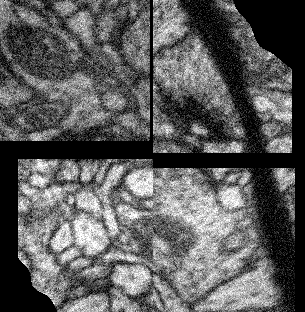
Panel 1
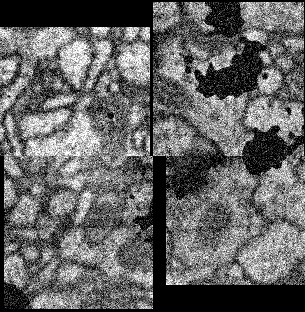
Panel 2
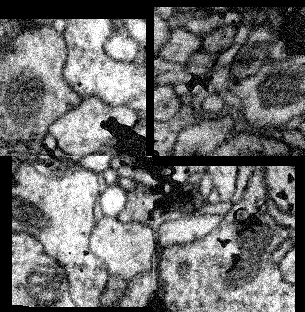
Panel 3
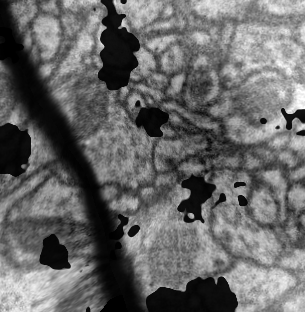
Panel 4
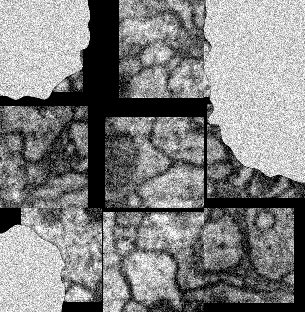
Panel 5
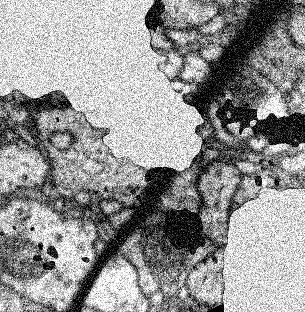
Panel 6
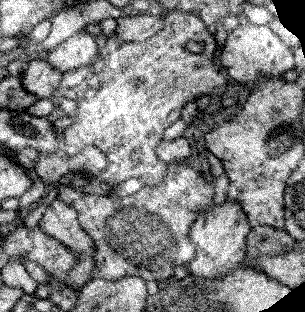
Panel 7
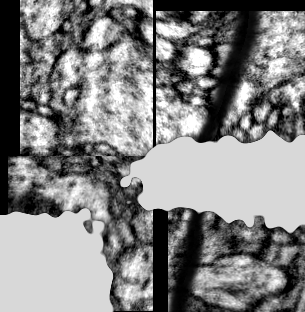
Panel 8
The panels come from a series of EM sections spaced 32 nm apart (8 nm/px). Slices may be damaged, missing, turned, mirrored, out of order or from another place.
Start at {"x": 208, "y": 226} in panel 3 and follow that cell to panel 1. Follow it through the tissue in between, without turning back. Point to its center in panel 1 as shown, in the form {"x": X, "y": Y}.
{"x": 172, "y": 305}

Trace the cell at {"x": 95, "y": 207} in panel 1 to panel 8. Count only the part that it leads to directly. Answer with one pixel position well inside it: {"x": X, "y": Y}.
{"x": 196, "y": 60}

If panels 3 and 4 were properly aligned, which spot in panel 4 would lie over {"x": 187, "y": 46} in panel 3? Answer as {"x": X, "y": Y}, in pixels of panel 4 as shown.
{"x": 145, "y": 62}

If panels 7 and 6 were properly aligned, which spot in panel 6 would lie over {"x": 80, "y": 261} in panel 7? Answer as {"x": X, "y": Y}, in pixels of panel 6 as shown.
{"x": 221, "y": 228}

